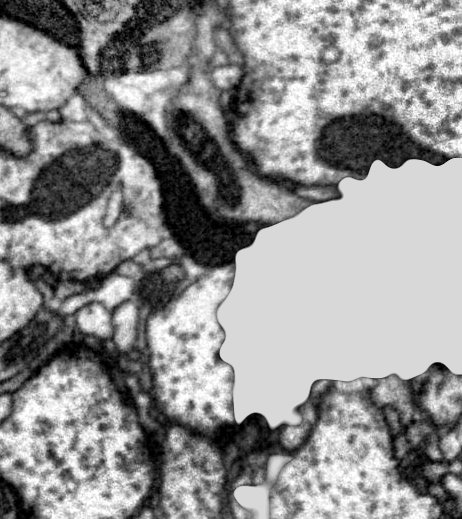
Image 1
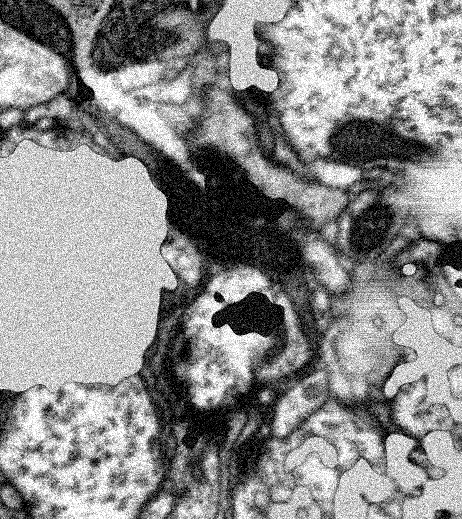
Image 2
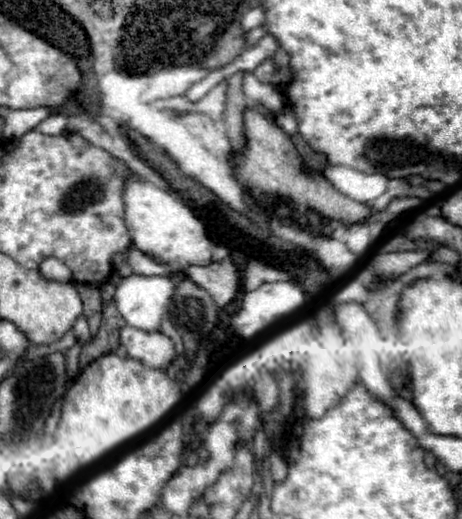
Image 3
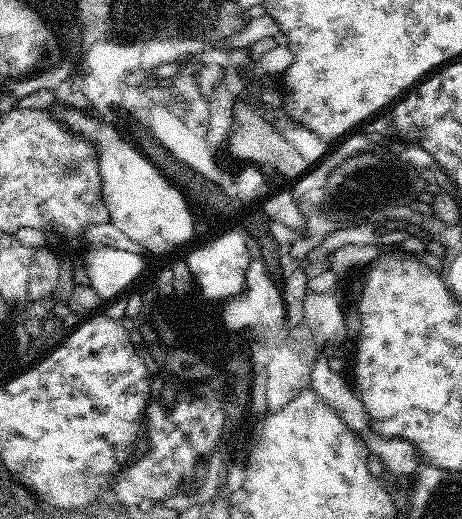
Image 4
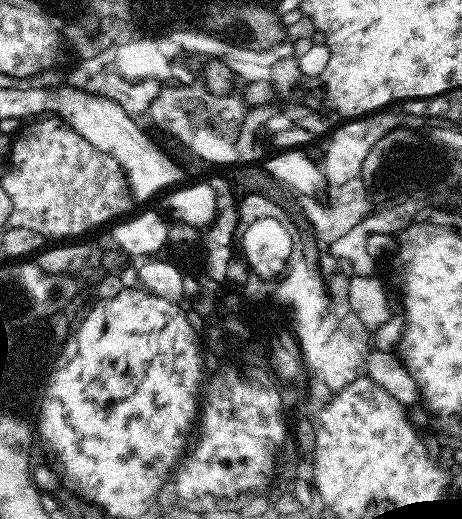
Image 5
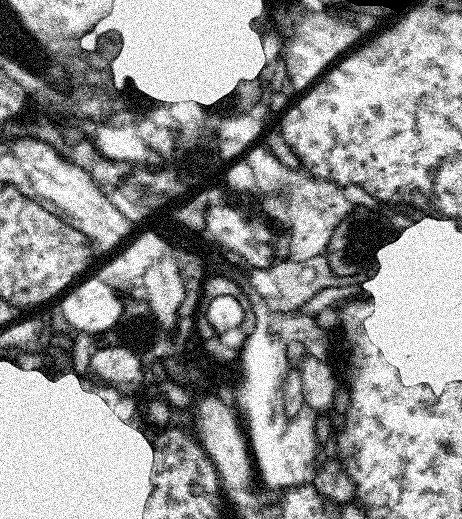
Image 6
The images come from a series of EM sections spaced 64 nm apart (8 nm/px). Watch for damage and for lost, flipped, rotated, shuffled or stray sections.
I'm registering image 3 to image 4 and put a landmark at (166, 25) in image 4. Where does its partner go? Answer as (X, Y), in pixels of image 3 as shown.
(180, 51)

